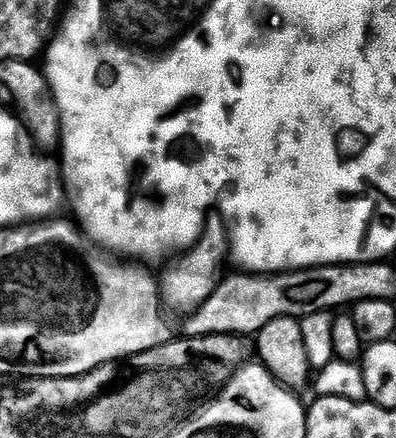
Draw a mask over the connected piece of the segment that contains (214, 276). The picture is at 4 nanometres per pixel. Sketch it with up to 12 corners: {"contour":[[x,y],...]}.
{"contour":[[207,217],[192,248],[159,280],[168,313],[190,317],[219,285],[229,228]]}

